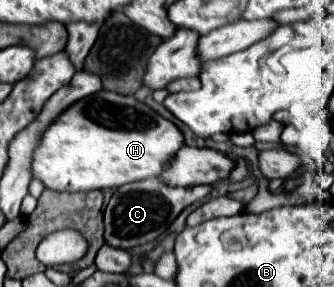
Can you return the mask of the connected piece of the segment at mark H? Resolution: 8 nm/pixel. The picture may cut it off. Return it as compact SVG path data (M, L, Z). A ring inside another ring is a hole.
M101 90L83 100L77 100L65 108L43 132L39 132L37 148L33 150L31 176L41 180L45 188L57 192L81 192L81 190L101 190L101 188L119 188L127 182L137 182L153 178L163 170L163 164L175 156L183 146L183 134L177 126L157 112L153 112L143 102L133 96L123 96L117 92Z

